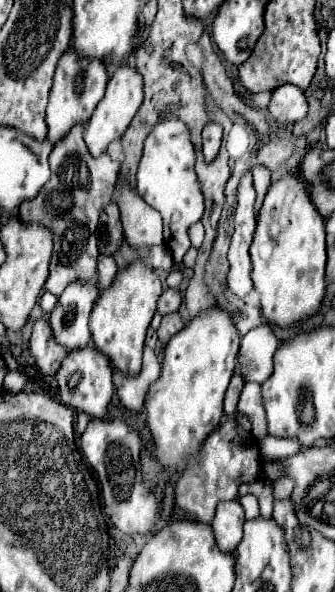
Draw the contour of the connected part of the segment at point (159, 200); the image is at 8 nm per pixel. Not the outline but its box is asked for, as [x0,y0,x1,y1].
[135,118,205,264]

